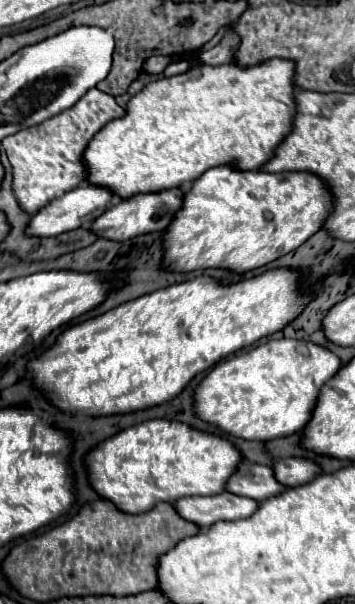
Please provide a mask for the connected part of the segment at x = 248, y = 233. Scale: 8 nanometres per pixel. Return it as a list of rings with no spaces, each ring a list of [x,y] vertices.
[[[220,165],[200,175],[184,195],[184,211],[176,215],[164,237],[164,263],[172,271],[226,267],[244,273],[298,249],[324,227],[334,197],[316,173],[240,171]]]

